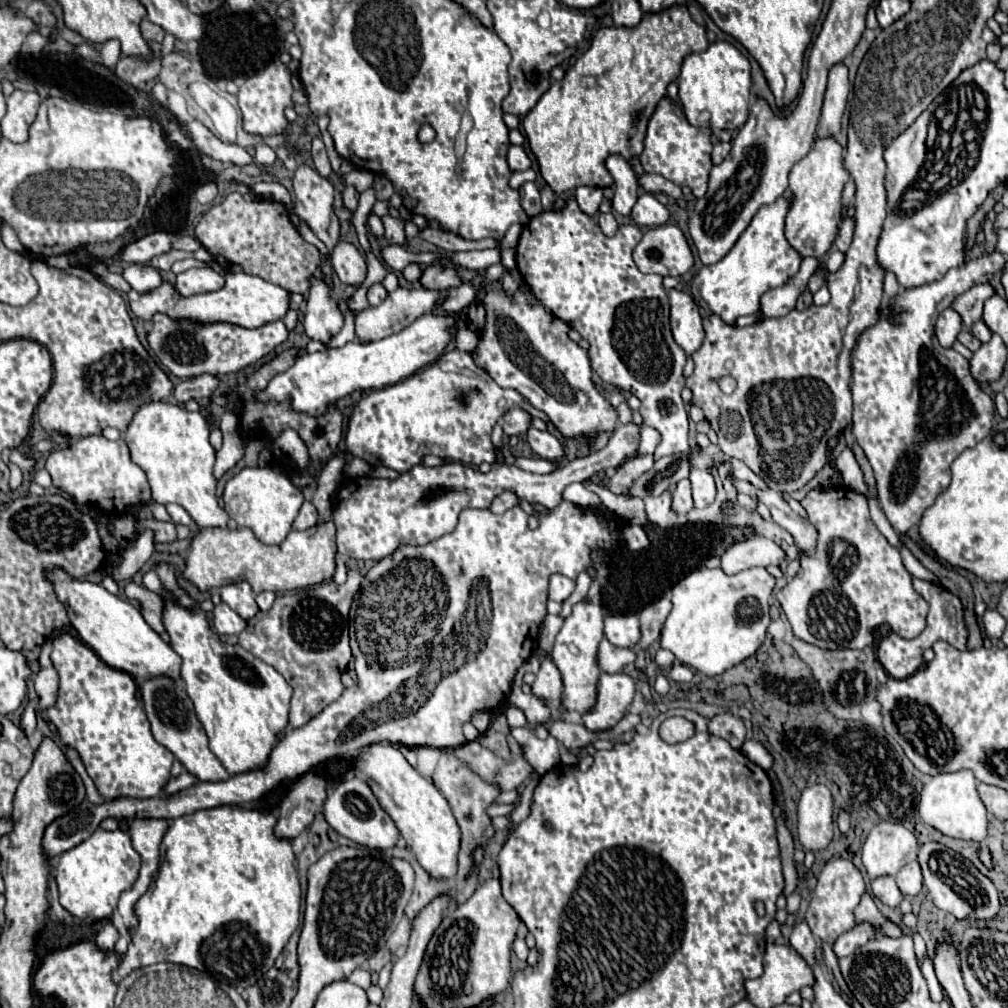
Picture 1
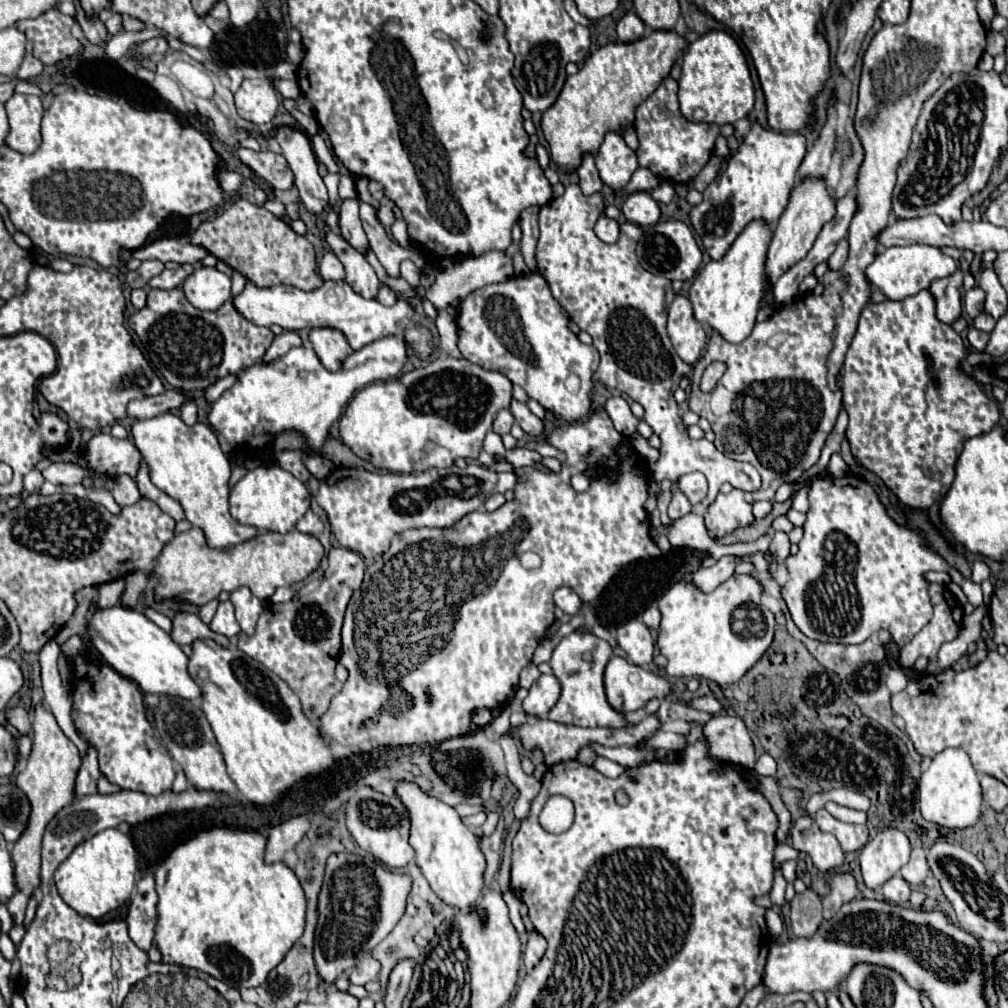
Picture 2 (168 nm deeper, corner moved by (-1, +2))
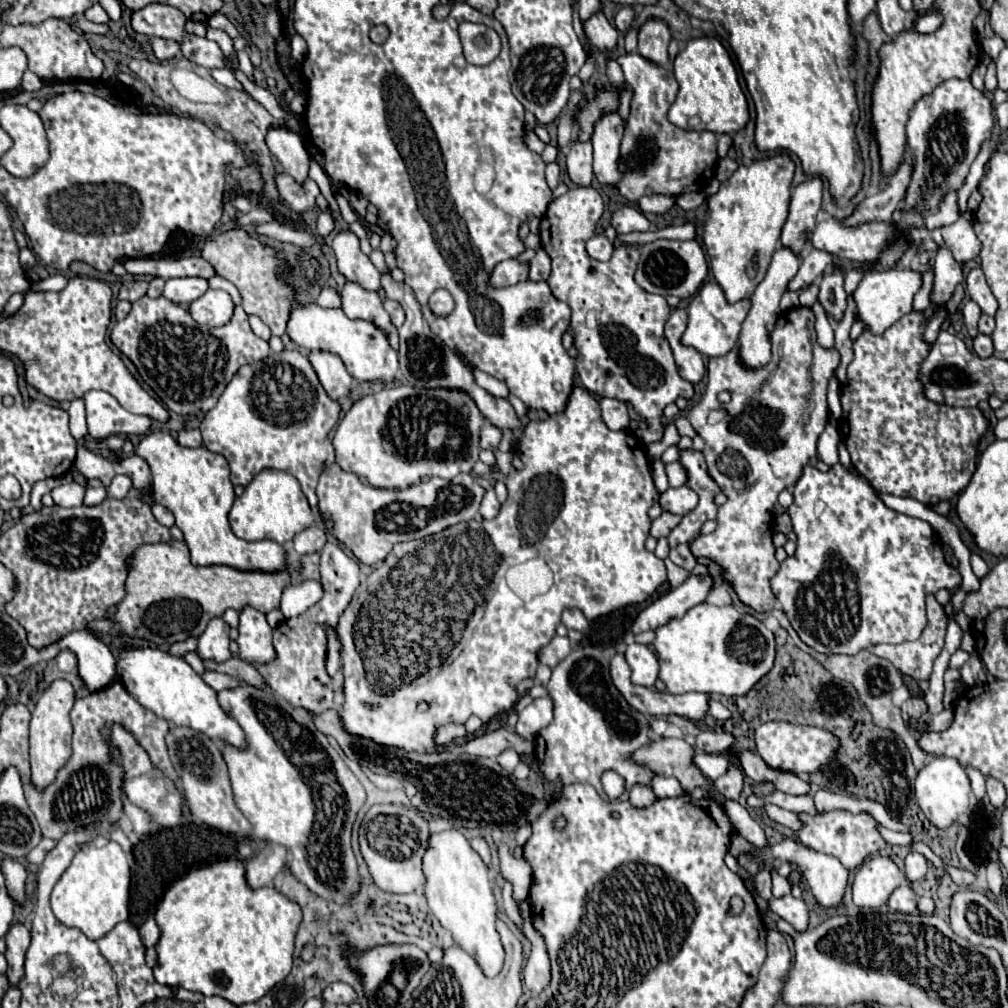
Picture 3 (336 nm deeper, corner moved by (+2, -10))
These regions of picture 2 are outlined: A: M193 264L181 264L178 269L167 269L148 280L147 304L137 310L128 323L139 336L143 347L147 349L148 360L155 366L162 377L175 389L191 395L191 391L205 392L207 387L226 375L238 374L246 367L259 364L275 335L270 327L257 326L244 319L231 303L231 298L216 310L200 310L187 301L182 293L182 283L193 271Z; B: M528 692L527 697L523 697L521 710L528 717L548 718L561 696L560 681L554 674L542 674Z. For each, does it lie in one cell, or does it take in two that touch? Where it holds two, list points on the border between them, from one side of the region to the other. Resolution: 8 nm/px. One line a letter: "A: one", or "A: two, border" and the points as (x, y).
A: two, border (180, 287), (170, 289), (148, 288)
B: one

